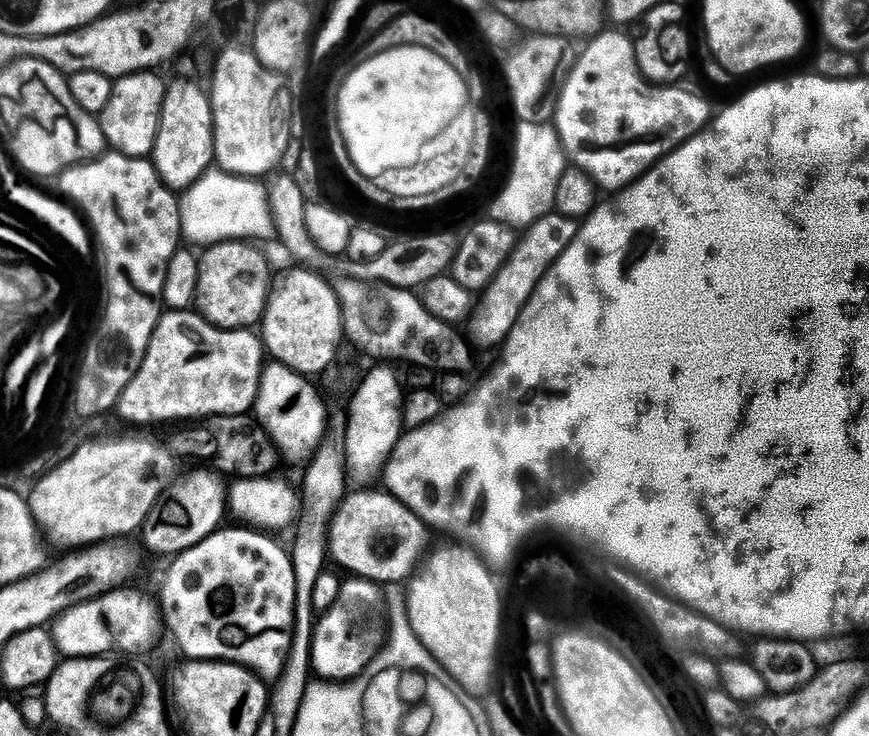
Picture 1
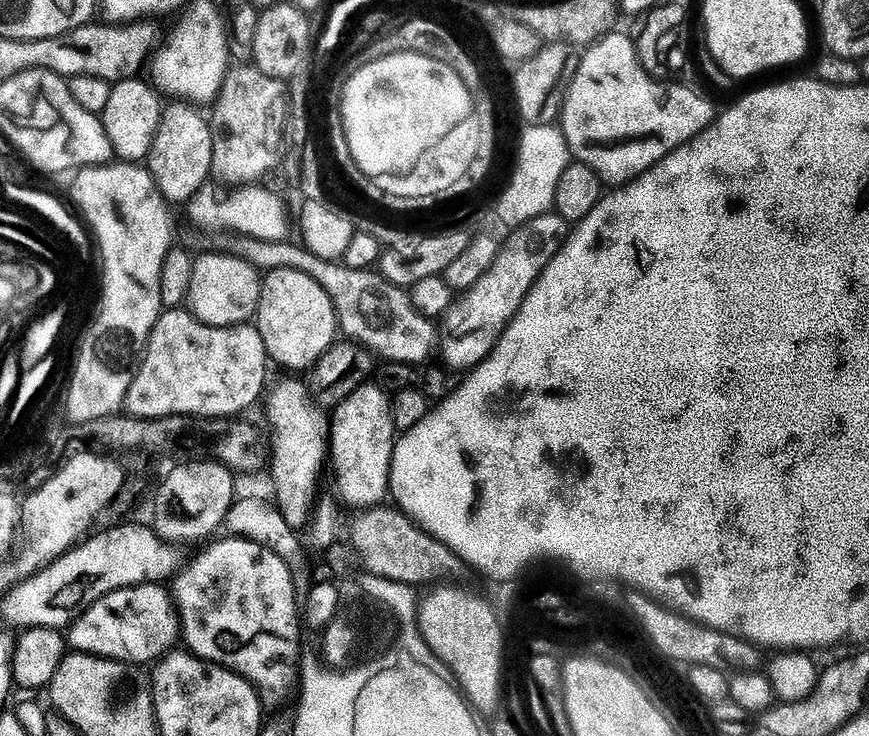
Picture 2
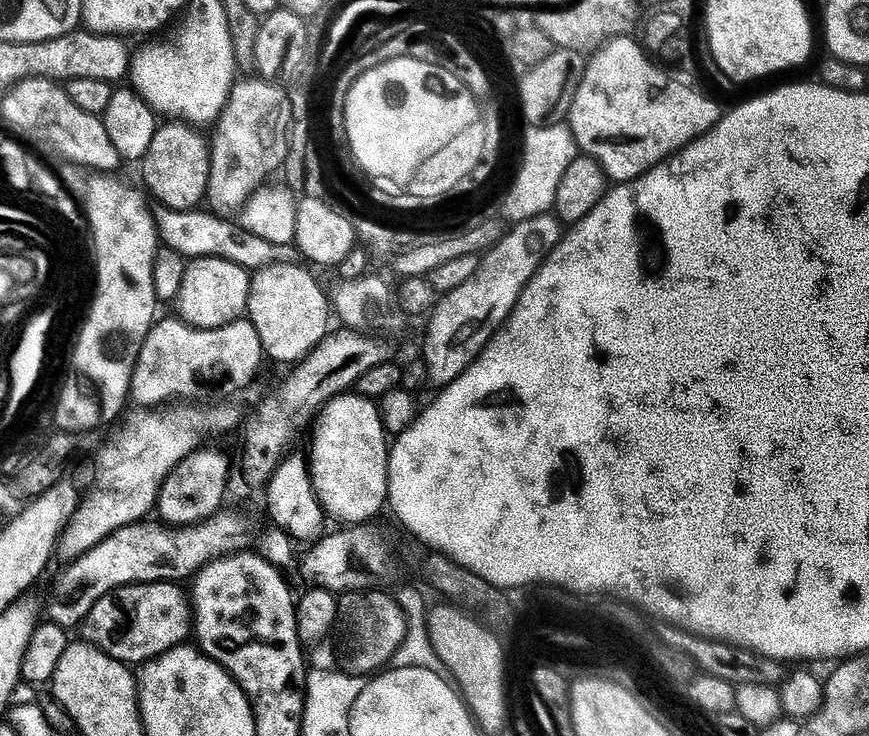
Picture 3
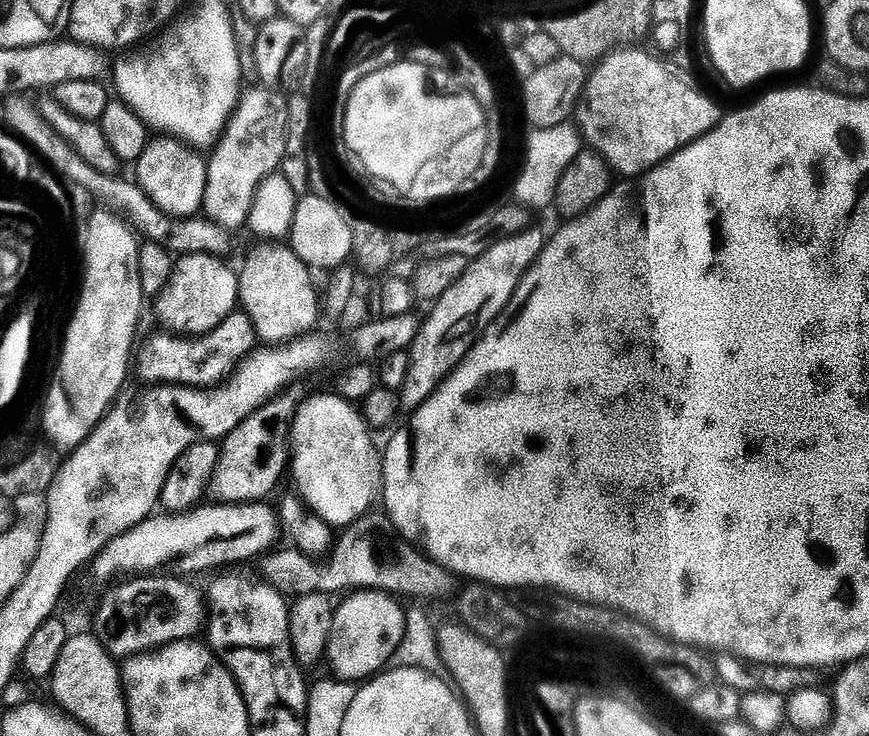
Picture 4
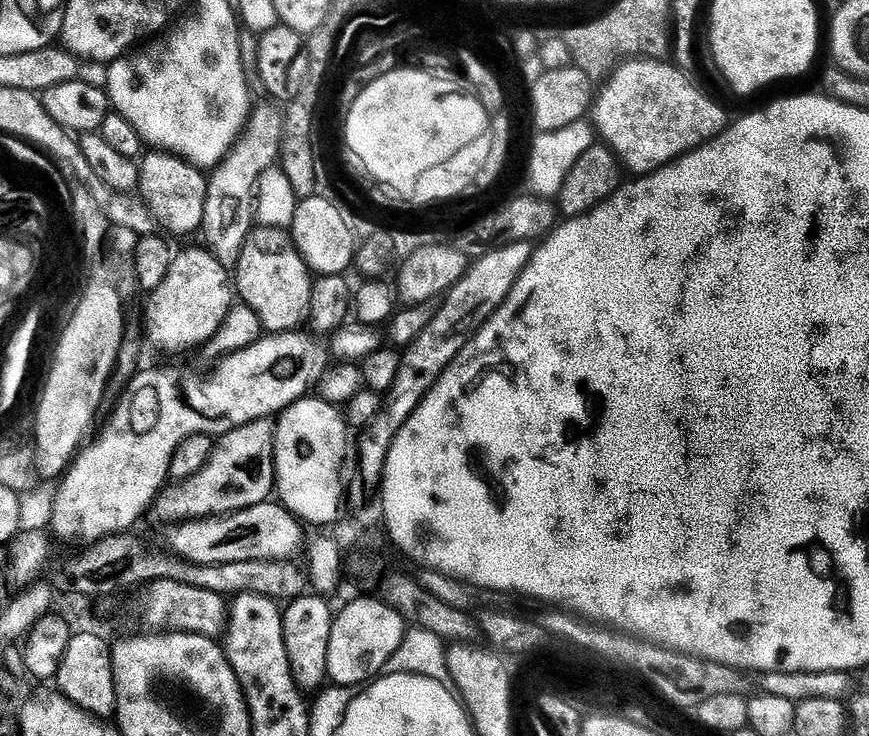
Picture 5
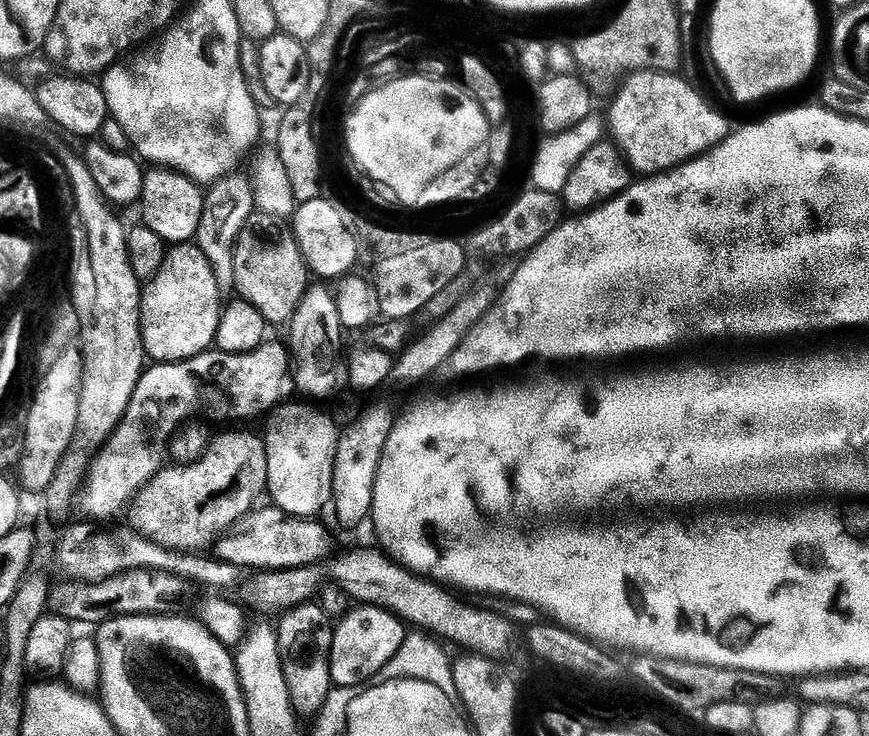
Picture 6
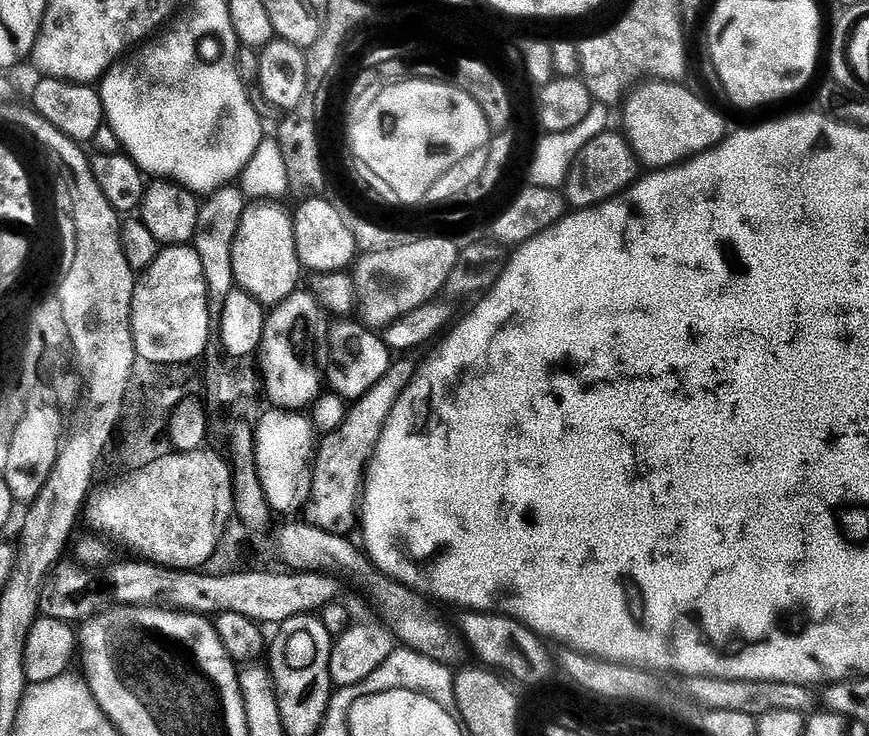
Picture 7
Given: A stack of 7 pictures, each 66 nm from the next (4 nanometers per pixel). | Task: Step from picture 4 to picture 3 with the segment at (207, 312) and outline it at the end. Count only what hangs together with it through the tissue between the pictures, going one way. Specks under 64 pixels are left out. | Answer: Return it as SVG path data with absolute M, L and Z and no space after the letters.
M202 256L193 259L186 270L186 278L182 280L182 290L178 301L179 319L194 328L221 328L227 324L232 324L235 320L245 319L251 290L252 276L242 266L236 265L234 262L224 261L220 257Z

